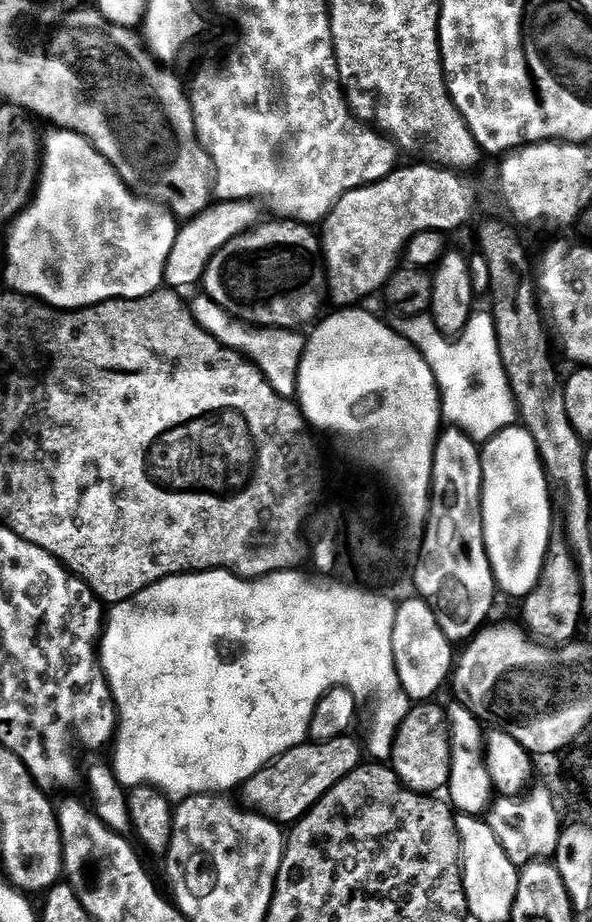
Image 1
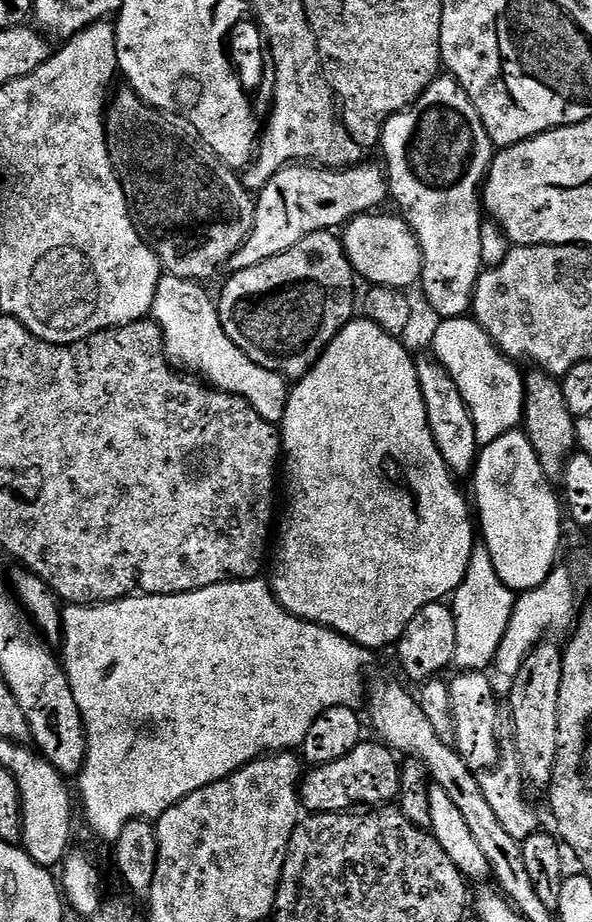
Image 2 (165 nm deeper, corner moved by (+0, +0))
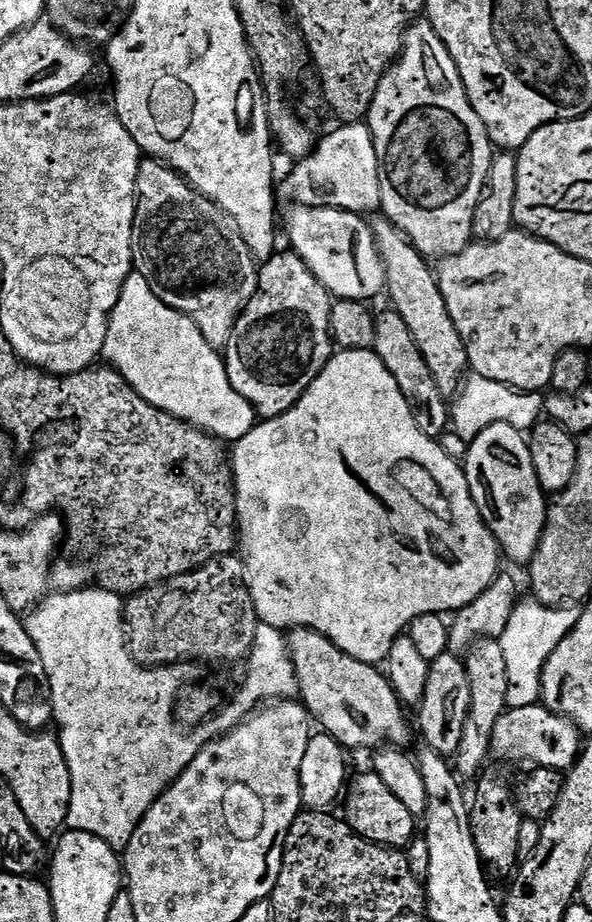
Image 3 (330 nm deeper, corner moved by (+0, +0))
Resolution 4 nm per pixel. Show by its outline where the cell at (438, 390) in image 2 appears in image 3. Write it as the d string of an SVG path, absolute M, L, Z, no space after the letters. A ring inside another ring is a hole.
M395 310L379 313L376 316L376 346L375 351L386 362L386 366L394 374L402 394L412 404L412 413L416 415L418 430L422 434L433 438L443 437L444 431L450 428L450 404L441 391L430 372L430 366L426 364L414 340L414 334L410 332L410 326L402 322L402 318Z

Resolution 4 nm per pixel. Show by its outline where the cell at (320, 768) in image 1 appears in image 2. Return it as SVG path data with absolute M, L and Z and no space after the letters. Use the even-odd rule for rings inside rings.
M361 742L354 750L350 750L350 754L346 754L334 762L326 762L325 764L309 767L303 773L299 786L300 803L303 811L308 814L346 812L355 809L357 806L384 806L389 802L395 801L400 794L401 761L398 759L397 753L393 752L387 744L383 742L375 743Z

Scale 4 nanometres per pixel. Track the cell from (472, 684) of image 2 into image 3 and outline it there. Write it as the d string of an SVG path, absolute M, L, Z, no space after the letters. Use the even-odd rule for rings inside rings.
M449 652L442 654L438 658L436 658L434 661L431 661L430 666L431 666L430 677L427 678L426 694L422 698L422 702L420 703L420 707L418 709L418 715L420 715L420 728L419 728L419 724L418 724L418 732L419 732L419 735L420 735L420 732L422 735L424 735L424 738L425 738L424 742L425 742L425 745L427 747L432 748L438 754L441 754L441 756L443 756L445 758L450 758L456 754L457 750L461 746L462 730L465 729L466 718L468 717L468 710L469 710L469 706L470 706L470 680L469 680L469 675L466 674L466 668L465 668L464 660L459 655L452 654Z

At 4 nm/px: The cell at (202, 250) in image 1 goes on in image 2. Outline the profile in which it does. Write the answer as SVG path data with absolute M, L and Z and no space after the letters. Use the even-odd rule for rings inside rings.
M361 162L350 168L325 168L323 166L289 166L270 178L270 182L259 189L255 197L256 217L252 232L245 238L244 244L233 254L230 261L232 272L246 270L250 266L258 266L258 262L266 262L266 258L274 258L290 246L294 246L303 236L309 236L315 232L326 232L339 229L347 225L354 216L371 213L384 196L389 195L386 176L369 162Z

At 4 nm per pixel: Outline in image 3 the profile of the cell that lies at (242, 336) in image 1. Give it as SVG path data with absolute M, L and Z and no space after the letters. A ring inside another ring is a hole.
M133 271L126 278L120 291L118 302L114 306L112 316L108 319L106 342L103 359L111 367L126 378L135 392L155 408L193 424L204 432L210 433L217 440L235 442L241 440L258 423L256 409L252 403L234 388L228 377L228 365L225 357L217 349L210 346L202 334L202 330L183 313L171 308L164 301L163 295L142 274Z

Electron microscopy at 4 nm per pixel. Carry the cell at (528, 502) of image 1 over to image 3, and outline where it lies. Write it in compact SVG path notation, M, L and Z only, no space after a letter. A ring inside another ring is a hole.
M495 424L482 430L482 434L478 434L478 438L470 441L467 448L468 457L463 457L462 467L468 479L470 494L478 506L480 517L484 519L484 525L495 534L500 551L507 559L509 556L514 563L527 565L534 558L540 545L544 525L548 522L550 504L549 501L544 501L546 493L540 487L538 474L534 474L534 462L525 433L519 432L509 424Z

